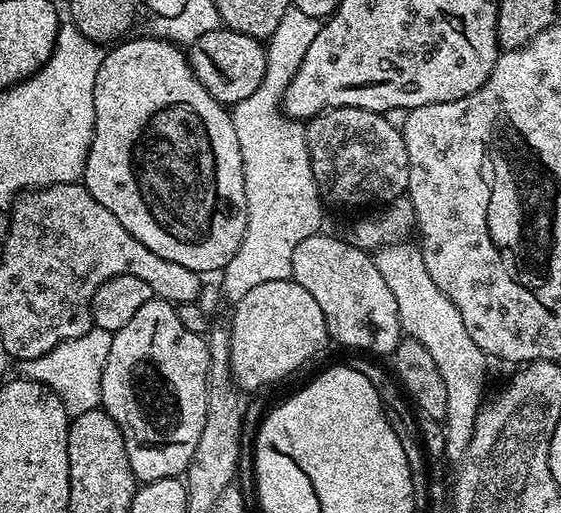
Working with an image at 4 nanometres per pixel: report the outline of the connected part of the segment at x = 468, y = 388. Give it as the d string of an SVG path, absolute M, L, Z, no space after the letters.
M400 240L389 246L382 246L374 251L377 272L389 284L393 296L397 300L399 322L403 326L403 334L418 340L433 356L437 369L441 372L441 380L445 380L445 392L448 396L445 407L445 427L447 439L443 442L443 450L452 464L463 461L469 448L469 439L473 436L475 421L484 405L483 381L487 378L488 355L483 353L477 344L473 344L473 336L465 332L465 320L461 320L461 312L457 312L457 304L433 284L429 271L425 268L423 251L410 241Z

